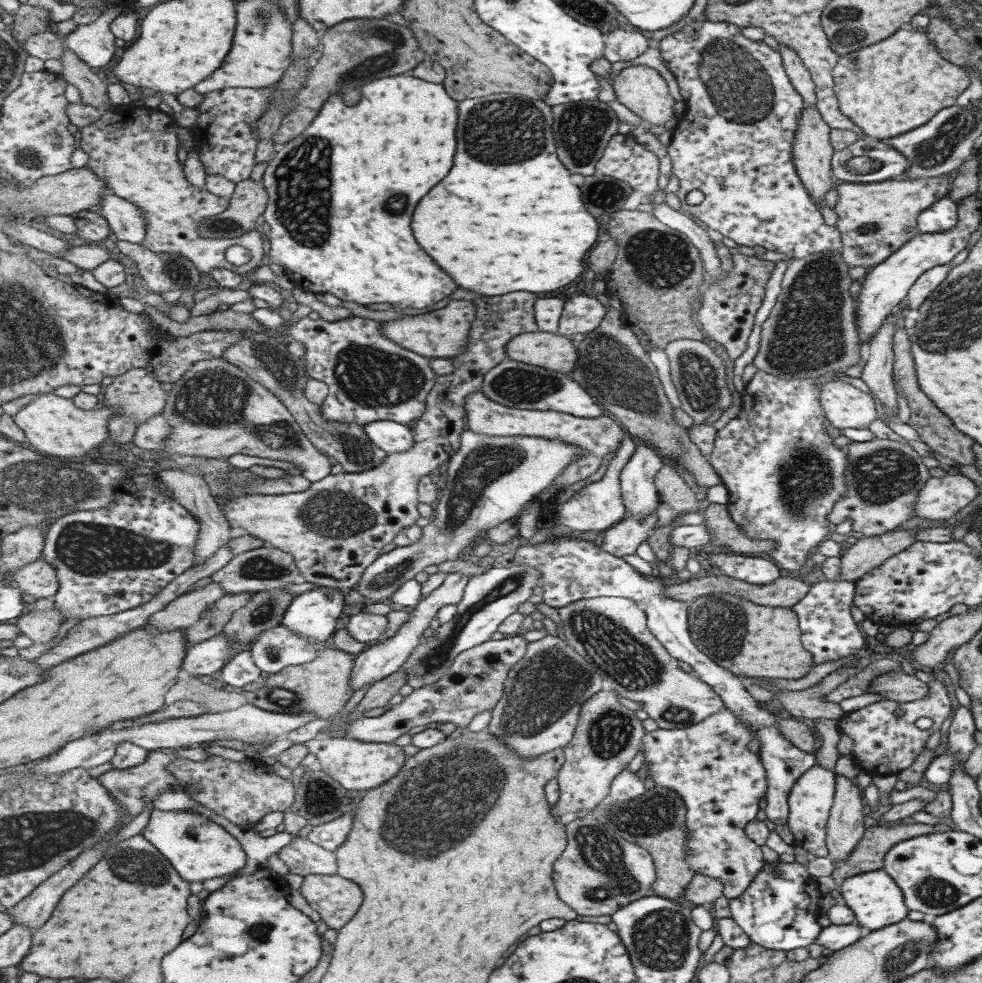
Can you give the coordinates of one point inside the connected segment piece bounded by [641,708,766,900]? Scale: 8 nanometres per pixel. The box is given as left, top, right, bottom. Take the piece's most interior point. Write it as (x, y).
(719, 781)

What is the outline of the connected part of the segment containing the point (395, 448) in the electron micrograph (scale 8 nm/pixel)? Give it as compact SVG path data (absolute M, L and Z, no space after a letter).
M379 420L364 428L371 443L388 454L409 452L415 446L415 432L409 425L393 420Z

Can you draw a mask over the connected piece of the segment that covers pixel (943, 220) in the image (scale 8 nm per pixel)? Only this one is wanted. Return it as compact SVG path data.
M947 194L916 218L916 230L921 234L941 232L949 230L956 222L956 204Z

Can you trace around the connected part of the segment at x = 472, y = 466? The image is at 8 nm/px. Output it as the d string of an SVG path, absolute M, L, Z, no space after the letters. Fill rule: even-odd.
M467 428L460 442L459 452L448 462L446 487L434 506L433 520L422 528L423 536L417 544L398 546L374 560L353 593L357 598L368 597L373 603L387 603L405 581L413 580L419 572L423 572L423 568L447 561L459 561L461 554L467 548L473 548L484 531L503 524L505 520L516 519L528 504L562 476L568 466L581 459L581 448L561 440L547 440L537 436L485 436Z

